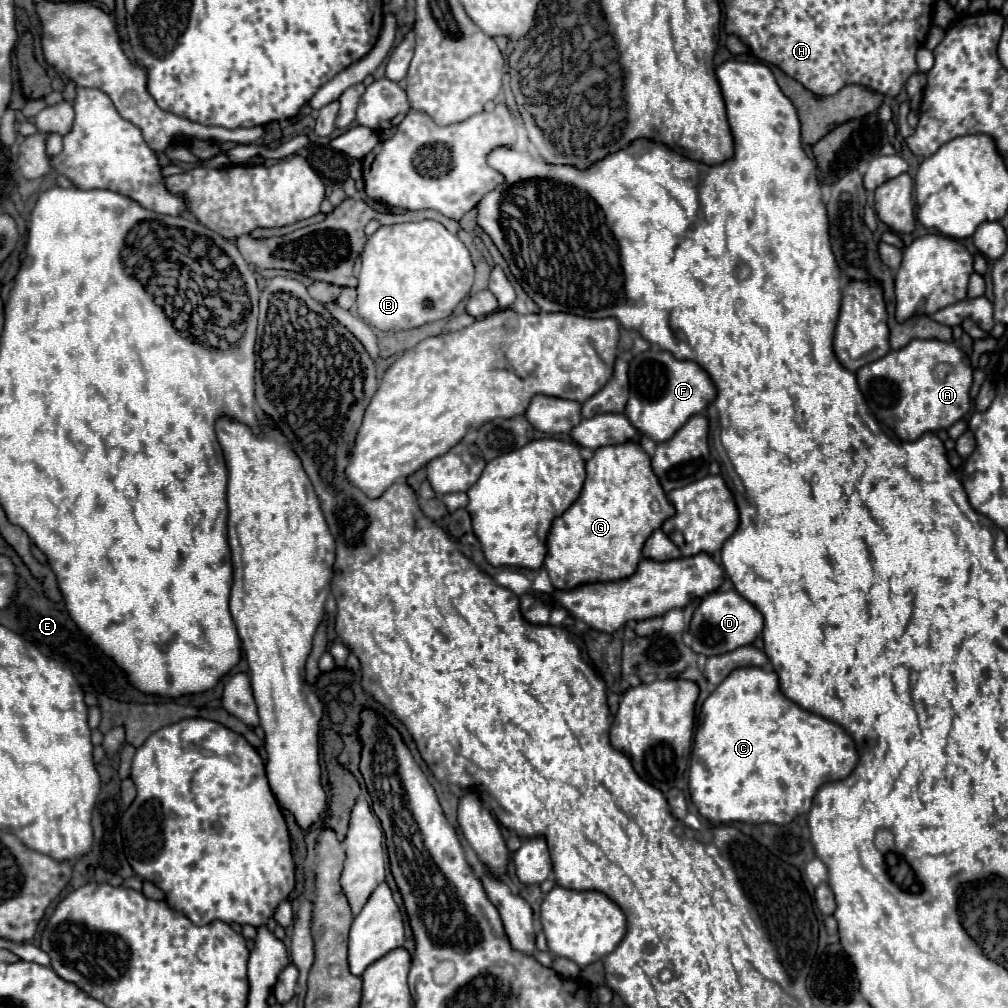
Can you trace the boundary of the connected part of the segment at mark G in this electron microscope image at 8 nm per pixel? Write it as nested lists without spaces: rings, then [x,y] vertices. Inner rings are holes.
[[[626,442],[618,446],[598,448],[586,462],[586,482],[578,500],[552,522],[548,534],[548,554],[544,560],[544,568],[548,570],[554,590],[574,590],[584,584],[630,578],[636,572],[638,562],[642,560],[642,548],[646,540],[670,516],[674,516],[674,506],[666,500],[666,494],[652,472],[650,458],[640,448],[640,444]],[[654,500],[660,500],[660,510],[652,508]]]

